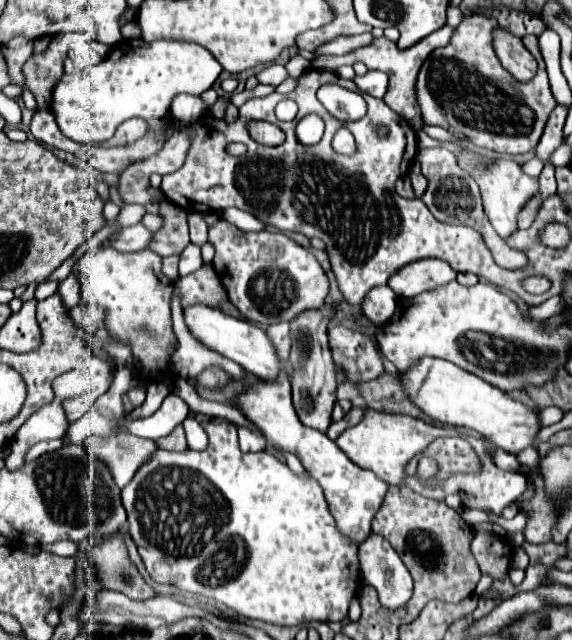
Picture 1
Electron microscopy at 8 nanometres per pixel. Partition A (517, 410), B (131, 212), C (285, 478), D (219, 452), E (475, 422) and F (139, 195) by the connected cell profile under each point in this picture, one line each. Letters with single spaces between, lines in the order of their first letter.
A E
B
C D
F

